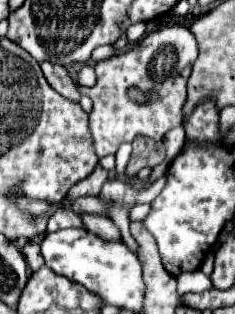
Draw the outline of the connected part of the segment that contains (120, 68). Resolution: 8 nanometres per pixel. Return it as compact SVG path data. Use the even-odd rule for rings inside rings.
M169 25L163 29L157 29L153 33L149 33L145 39L141 39L139 43L135 43L133 49L123 51L119 55L113 55L109 59L103 59L95 65L95 73L97 73L97 83L93 87L79 87L81 95L91 97L93 101L93 111L89 115L89 127L91 127L91 135L95 141L95 151L99 157L105 155L115 155L121 143L131 143L137 135L145 135L151 137L153 141L163 141L165 133L177 125L181 125L183 115L181 115L181 107L187 99L187 81L191 75L191 65L197 59L197 39L195 35L191 35L191 31L183 25ZM137 87L147 99L145 101L135 101L129 97L129 89ZM155 91L159 95L159 99L151 99L149 93Z

